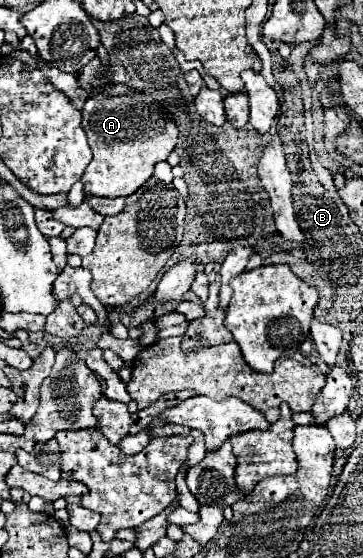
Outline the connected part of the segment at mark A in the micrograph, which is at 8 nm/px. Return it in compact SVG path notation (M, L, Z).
M126 91L120 95L98 93L88 97L82 109L82 129L94 149L94 159L80 179L86 195L100 195L108 199L128 197L152 177L154 165L158 161L166 161L178 143L178 127L164 107L194 107L194 97L190 91Z

